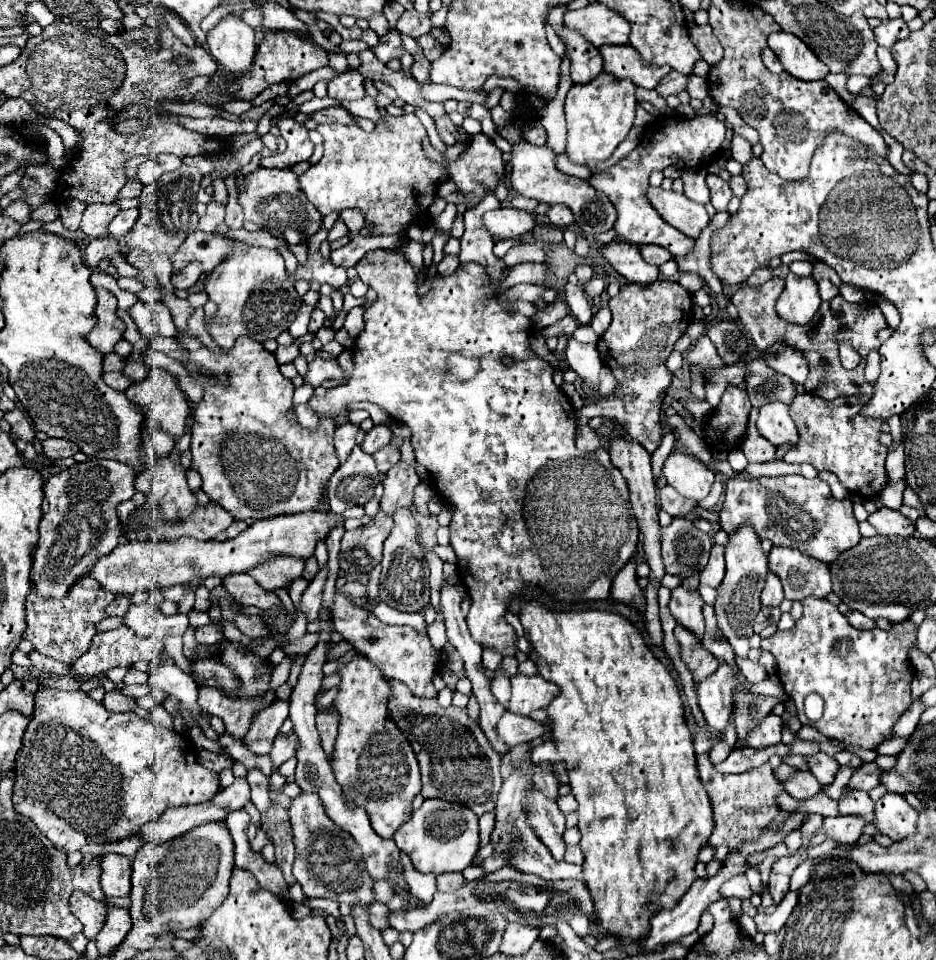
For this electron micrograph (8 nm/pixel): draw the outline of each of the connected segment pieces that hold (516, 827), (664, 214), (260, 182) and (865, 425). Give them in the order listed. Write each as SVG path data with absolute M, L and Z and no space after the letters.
M519 762L519 772L511 774L505 782L503 782L503 788L497 796L497 806L495 806L495 814L497 814L497 824L495 824L495 830L493 830L493 836L491 836L491 842L495 844L495 852L511 852L511 866L521 870L521 872L527 872L527 874L535 874L535 876L541 876L543 880L559 880L559 878L579 878L581 876L581 866L575 866L575 864L569 864L569 862L557 862L549 848L537 838L535 830L527 824L527 814L523 810L523 800L525 800L525 786L531 784L531 762Z
M649 188L647 198L657 214L673 228L683 232L685 236L697 240L701 230L709 224L709 214L703 204L695 204L687 200L685 194L677 194L673 190L665 192L661 188Z
M257 168L255 172L247 174L245 186L237 190L237 200L243 206L245 220L257 224L259 228L281 230L289 244L299 244L303 238L313 236L321 224L321 214L311 202L307 202L299 188L297 174L293 174L291 170Z
M797 394L791 402L791 418L799 430L799 442L787 450L785 462L807 462L817 470L833 472L839 482L863 498L875 498L887 486L887 446L879 442L881 424L885 420L867 420L861 414L869 396L857 394L843 396L839 400L819 400L815 394Z

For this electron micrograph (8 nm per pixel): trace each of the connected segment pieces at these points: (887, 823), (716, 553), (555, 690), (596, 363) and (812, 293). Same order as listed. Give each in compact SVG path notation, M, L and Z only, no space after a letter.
M887 792L875 804L875 828L879 834L899 842L917 830L917 810L913 810L903 796Z
M713 546L711 548L711 556L709 562L703 566L701 570L701 584L711 586L711 588L719 588L719 584L723 582L725 576L725 562L723 562L723 546Z
M517 674L511 678L511 686L513 686L513 694L509 702L509 712L521 716L529 716L531 710L543 708L551 704L555 696L559 696L559 686L543 680L541 676Z
M573 336L567 338L565 348L565 360L571 370L575 370L583 380L589 380L593 386L599 386L599 370L603 368L603 362L599 358L597 346L593 344L581 344Z
M787 276L787 286L777 300L777 314L793 324L807 324L821 306L817 282L813 278Z

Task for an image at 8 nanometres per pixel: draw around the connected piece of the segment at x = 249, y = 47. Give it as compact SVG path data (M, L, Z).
M227 14L209 30L207 44L219 66L231 74L247 72L257 50L255 30L235 14Z

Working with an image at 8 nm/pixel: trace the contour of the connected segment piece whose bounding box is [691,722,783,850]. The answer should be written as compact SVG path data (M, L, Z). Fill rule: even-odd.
M697 722L691 724L693 728L693 740L695 740L695 752L697 752L697 768L699 776L709 792L711 806L713 806L713 818L715 818L715 830L709 838L709 846L719 848L727 846L729 850L735 850L743 842L753 842L759 838L761 830L771 824L781 812L775 804L775 796L783 792L781 782L773 776L771 764L765 762L763 766L749 770L745 774L721 774L715 770L715 766L709 760L711 752L711 740L721 738L723 732L715 732L709 726L697 726ZM763 824L763 826L761 826Z

